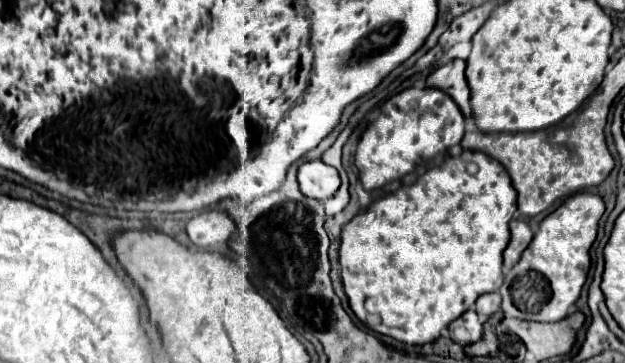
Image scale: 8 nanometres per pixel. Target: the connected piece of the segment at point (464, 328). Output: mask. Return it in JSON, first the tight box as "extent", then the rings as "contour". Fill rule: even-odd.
{"extent":[450,309,482,347],"contour":[[[468,309],[462,317],[458,317],[450,325],[450,339],[462,347],[476,343],[480,337],[482,337],[482,323],[474,309]]]}

